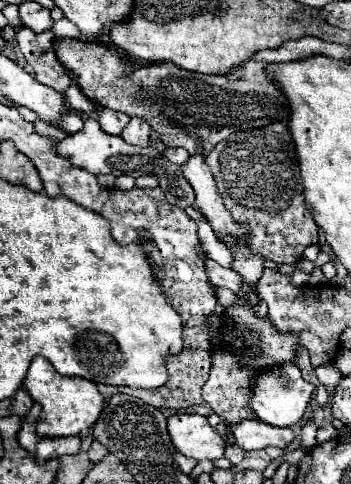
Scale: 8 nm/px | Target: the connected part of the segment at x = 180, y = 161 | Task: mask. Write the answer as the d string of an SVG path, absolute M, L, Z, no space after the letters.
M178 147L178 149L164 149L164 155L166 155L172 163L176 163L178 167L182 167L182 165L188 161L188 157L190 157L188 151L186 151L186 149L180 149L180 147Z

